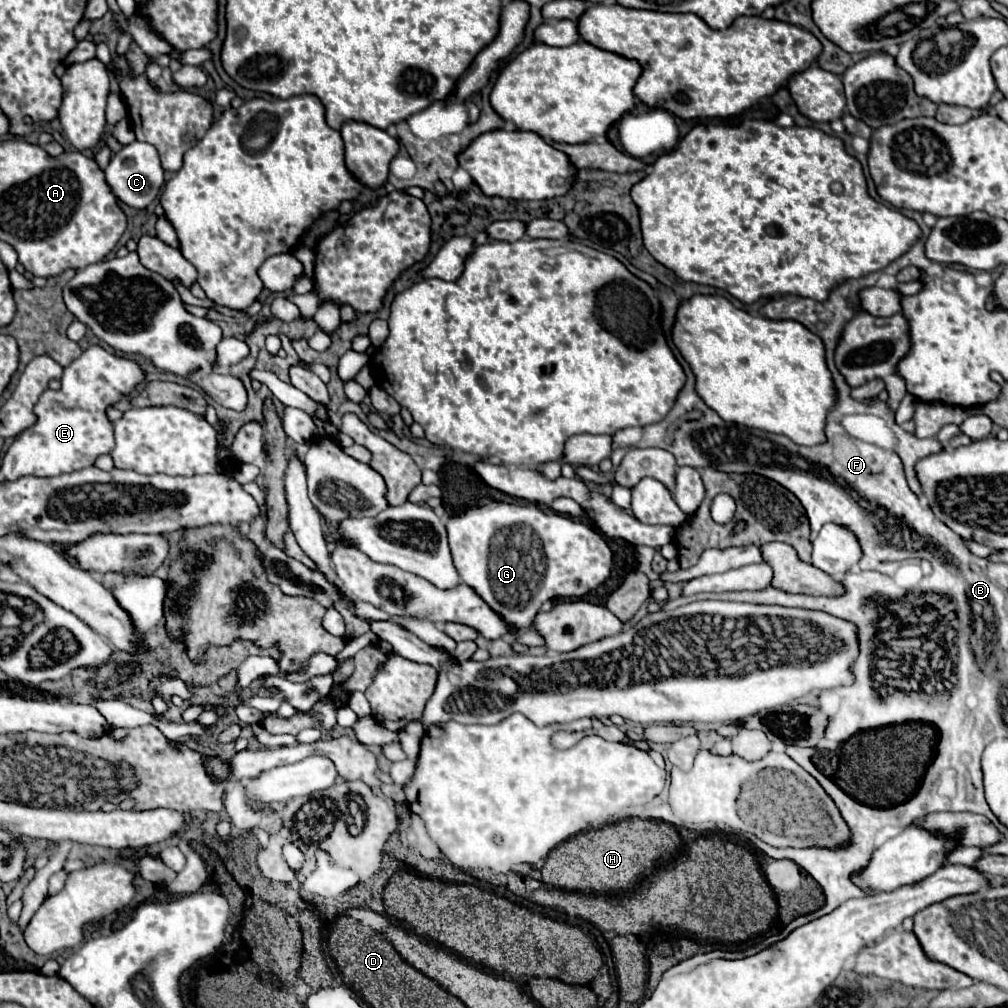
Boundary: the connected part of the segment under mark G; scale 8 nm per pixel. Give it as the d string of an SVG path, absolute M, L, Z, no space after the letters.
M481 500L477 506L469 506L463 514L451 516L447 520L447 532L453 562L461 574L461 580L471 586L495 614L501 614L501 620L511 628L511 632L531 628L543 602L557 596L585 596L601 586L611 574L613 552L601 534L585 524L571 524L565 516L545 514L535 504L517 506Z

